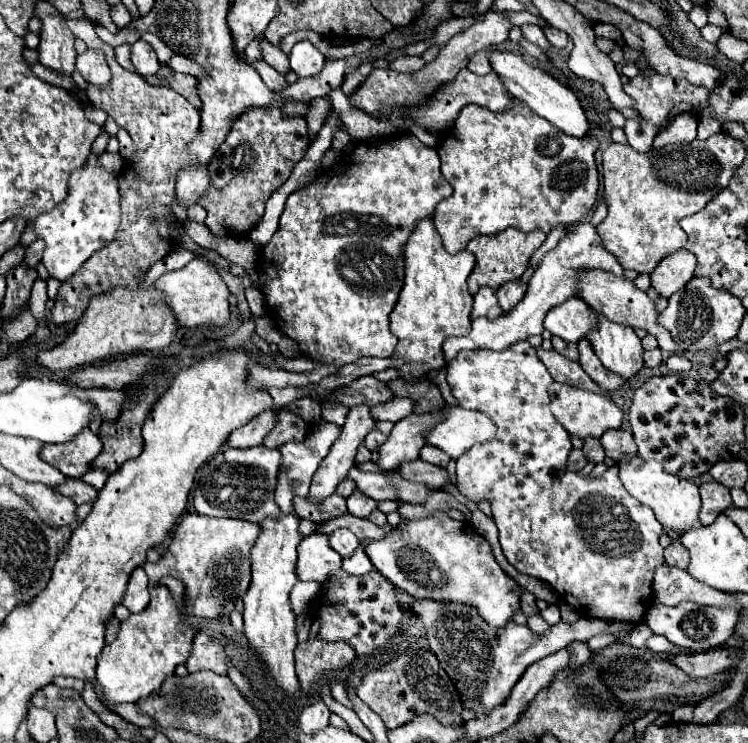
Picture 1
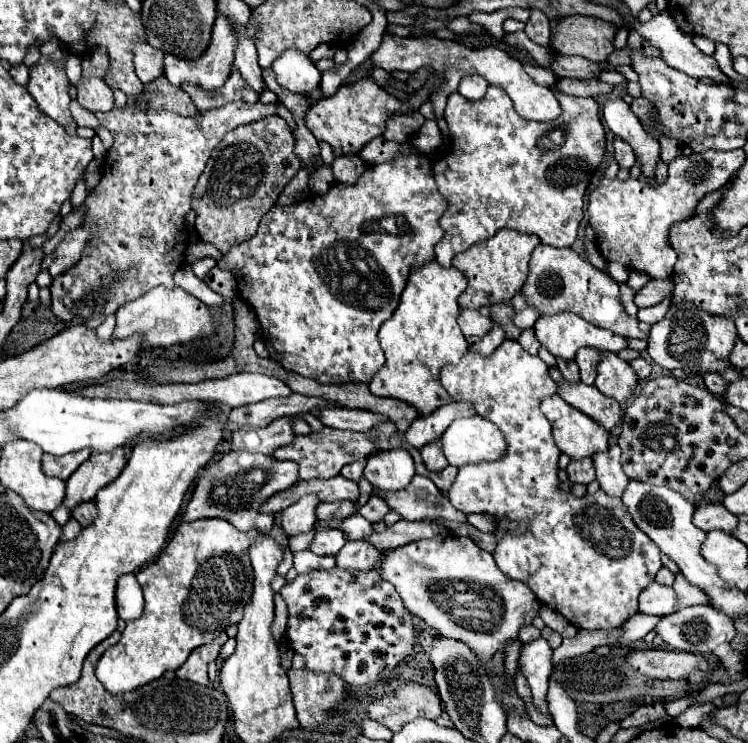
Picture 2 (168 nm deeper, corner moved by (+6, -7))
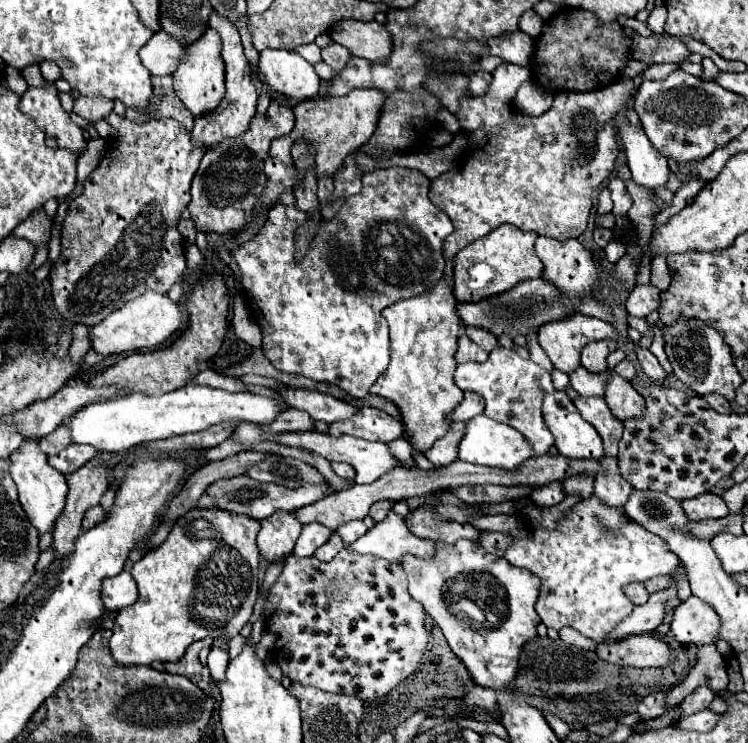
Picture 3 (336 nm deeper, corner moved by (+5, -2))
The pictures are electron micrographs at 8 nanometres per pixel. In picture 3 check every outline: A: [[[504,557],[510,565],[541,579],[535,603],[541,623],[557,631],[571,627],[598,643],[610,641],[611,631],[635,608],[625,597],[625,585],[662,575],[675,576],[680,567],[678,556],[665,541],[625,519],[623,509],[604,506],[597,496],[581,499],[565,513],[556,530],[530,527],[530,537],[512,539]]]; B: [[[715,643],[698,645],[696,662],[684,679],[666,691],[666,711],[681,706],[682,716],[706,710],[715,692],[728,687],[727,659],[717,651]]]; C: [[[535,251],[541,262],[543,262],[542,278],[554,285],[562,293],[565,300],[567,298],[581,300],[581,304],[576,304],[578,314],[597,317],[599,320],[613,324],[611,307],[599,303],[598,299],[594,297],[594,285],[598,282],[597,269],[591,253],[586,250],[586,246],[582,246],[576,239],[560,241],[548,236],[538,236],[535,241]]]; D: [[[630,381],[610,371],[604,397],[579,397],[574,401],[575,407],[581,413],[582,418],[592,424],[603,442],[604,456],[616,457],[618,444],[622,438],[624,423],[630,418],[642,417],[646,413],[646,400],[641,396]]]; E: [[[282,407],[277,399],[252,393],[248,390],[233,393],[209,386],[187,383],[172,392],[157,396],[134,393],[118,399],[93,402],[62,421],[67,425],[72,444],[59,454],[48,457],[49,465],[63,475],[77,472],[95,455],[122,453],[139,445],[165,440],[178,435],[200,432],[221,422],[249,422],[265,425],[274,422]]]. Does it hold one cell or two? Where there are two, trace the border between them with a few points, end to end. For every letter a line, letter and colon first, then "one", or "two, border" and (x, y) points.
A: one
B: two, border (714, 692), (706, 684), (699, 685), (680, 704)
C: one
D: two, border (604, 397), (604, 402), (610, 413), (623, 423)
E: two, border (72, 443), (89, 444), (99, 453)

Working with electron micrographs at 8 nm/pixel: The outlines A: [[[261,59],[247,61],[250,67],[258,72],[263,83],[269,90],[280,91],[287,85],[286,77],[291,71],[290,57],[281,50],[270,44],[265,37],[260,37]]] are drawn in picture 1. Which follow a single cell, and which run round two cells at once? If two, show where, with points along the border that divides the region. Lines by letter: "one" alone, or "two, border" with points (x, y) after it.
A: two, border (261, 59), (263, 58), (284, 76)

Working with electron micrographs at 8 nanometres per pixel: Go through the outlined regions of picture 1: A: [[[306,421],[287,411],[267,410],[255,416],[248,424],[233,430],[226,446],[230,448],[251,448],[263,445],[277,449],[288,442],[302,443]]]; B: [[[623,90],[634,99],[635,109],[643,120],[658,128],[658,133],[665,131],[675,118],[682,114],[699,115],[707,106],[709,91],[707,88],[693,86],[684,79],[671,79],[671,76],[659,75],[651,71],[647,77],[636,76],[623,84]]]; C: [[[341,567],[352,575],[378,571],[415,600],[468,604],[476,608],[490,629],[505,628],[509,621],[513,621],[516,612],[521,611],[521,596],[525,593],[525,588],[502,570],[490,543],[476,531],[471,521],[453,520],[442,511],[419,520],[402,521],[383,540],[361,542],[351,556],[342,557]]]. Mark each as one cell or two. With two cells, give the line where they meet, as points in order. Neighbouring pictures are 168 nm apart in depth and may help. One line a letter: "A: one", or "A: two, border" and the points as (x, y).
A: two, border (277, 410), (277, 421), (263, 438), (263, 444)
B: one
C: two, border (366, 542), (364, 544), (364, 551), (374, 569)

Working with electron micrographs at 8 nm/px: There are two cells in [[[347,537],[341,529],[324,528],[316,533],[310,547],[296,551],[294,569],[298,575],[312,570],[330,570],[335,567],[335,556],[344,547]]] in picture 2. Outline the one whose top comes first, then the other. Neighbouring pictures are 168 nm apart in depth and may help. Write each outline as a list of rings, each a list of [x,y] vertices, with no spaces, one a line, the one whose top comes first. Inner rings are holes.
[[[324,528],[316,533],[310,547],[307,548],[316,555],[335,557],[340,548],[344,547],[346,540],[347,537],[341,529]]]
[[[308,548],[296,551],[293,557],[294,569],[298,575],[309,573],[312,570],[330,570],[335,567],[335,557],[316,555]]]

